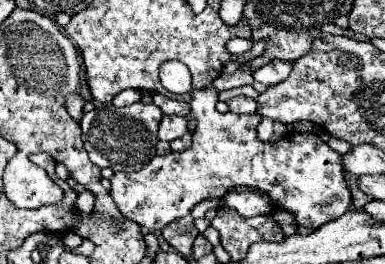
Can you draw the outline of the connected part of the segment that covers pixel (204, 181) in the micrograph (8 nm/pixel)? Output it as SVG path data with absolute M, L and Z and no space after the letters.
M213 86L205 90L193 92L193 100L189 102L191 118L195 118L195 134L193 134L193 146L185 152L169 152L167 156L155 156L147 166L143 166L137 172L117 172L111 176L111 198L115 200L121 214L139 226L147 230L163 230L169 222L175 218L187 216L189 210L207 198L223 198L231 188L235 186L251 186L257 190L263 190L271 194L271 202L277 208L287 210L295 216L297 226L305 228L319 228L325 222L331 222L345 212L353 210L351 192L343 178L341 168L341 156L333 152L317 134L287 134L279 140L279 144L265 144L257 140L255 128L259 124L259 114L221 114L215 107L215 95L217 90Z

